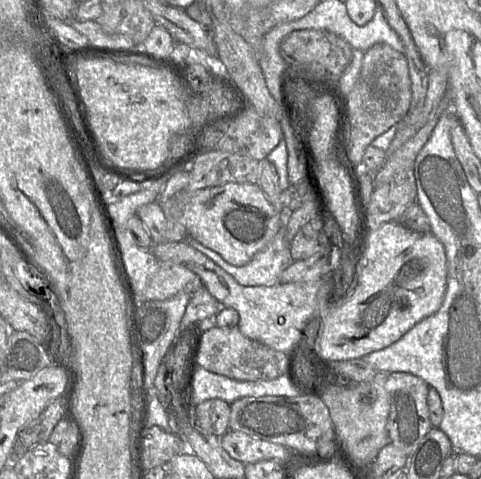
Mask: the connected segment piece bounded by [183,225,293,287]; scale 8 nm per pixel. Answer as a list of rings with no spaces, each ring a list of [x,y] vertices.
[[[281,225],[277,238],[271,240],[244,266],[226,262],[217,252],[203,246],[188,234],[183,241],[204,254],[242,286],[273,286],[280,283],[283,271],[293,262],[285,225]]]

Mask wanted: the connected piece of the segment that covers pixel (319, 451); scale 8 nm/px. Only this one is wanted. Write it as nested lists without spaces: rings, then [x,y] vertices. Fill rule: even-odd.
[[[318,390],[296,397],[242,397],[230,404],[229,429],[281,444],[299,455],[327,457],[338,450],[329,410]]]

